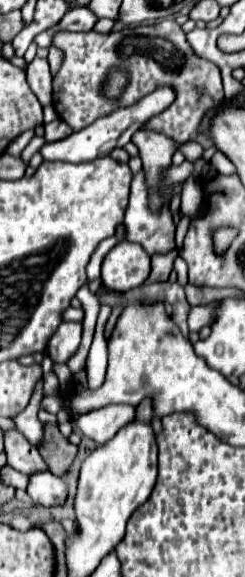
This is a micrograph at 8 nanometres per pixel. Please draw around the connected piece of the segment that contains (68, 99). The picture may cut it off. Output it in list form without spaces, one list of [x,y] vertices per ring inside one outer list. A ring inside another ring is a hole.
[[[163,19],[155,25],[129,25],[121,31],[103,35],[97,31],[61,31],[55,33],[51,45],[63,51],[61,67],[53,75],[53,107],[57,115],[73,127],[73,131],[81,131],[95,119],[119,107],[135,105],[141,97],[155,91],[159,85],[171,85],[177,93],[177,99],[169,109],[165,109],[165,113],[153,117],[145,127],[165,133],[179,143],[185,143],[197,131],[205,113],[223,103],[223,85],[217,65],[193,53],[185,39],[185,33],[175,21]],[[111,67],[119,67],[129,73],[129,85],[121,95],[121,101],[107,101],[99,93],[101,83]]]

